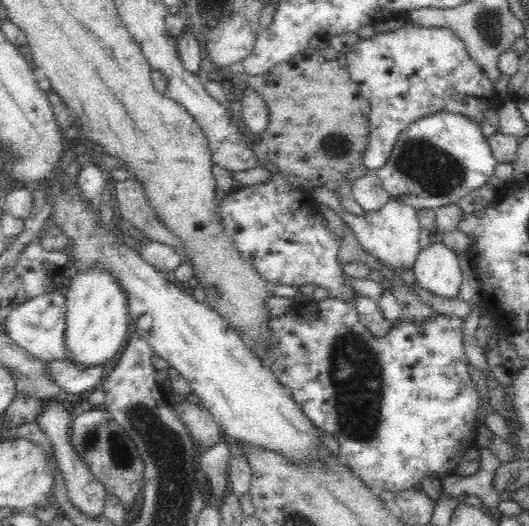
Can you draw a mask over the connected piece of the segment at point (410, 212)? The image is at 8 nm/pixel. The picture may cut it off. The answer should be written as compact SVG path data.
M330 187L316 189L316 201L320 206L329 206L346 226L353 230L354 236L363 250L372 257L381 260L384 265L392 266L396 271L412 270L420 252L419 233L420 225L416 217L416 209L412 206L390 199L379 209L365 212L362 216L354 216L346 211L339 201L338 194Z

